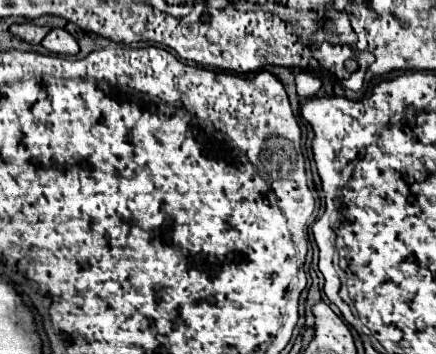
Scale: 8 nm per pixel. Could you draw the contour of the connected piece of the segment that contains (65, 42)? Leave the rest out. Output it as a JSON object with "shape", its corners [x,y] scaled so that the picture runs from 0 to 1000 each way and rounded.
{"shape":[[[117,82],[108,93],[108,105],[94,116],[94,127],[131,155],[177,155],[181,150],[181,127],[177,116],[149,88],[149,82]]]}

